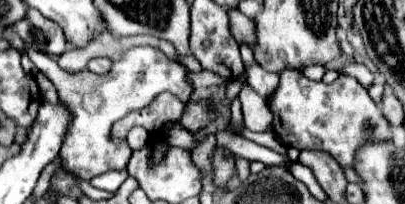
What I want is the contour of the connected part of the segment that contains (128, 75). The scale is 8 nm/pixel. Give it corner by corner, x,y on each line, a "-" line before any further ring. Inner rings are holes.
27,47
27,55
35,67
55,85
59,99
67,101
67,107
73,113
71,129
63,141
59,157
63,159
65,171
75,173
87,181
113,169
125,169
127,161
131,159
131,147
127,141
115,141
109,135
115,121
131,111
147,107
163,91
171,91
183,103
189,101
193,91
185,81
185,69
179,63
167,59
165,53
155,47
131,47
119,61
113,61
113,67
107,75
95,75
87,69
79,73
67,73
49,55
31,47

